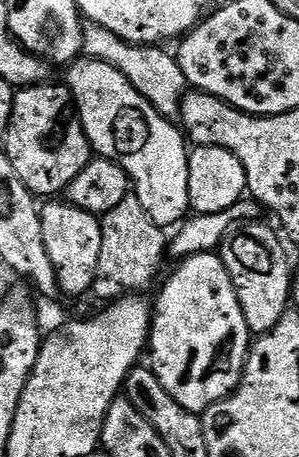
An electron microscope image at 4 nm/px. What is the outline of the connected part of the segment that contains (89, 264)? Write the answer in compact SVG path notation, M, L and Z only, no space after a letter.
M47 201L42 204L39 216L41 229L45 237L45 249L49 253L49 261L53 261L55 276L59 282L59 290L66 295L83 295L90 292L97 277L97 261L101 261L101 229L100 216L89 213L66 201Z

